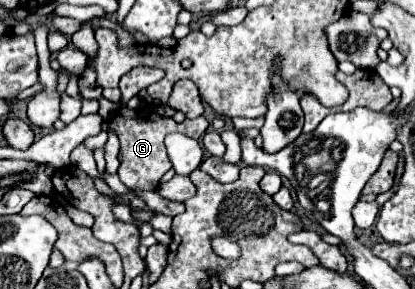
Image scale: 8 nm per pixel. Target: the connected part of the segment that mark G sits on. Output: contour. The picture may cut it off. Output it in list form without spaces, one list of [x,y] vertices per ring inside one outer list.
[[[120,108],[118,112],[114,112],[110,116],[108,126],[114,128],[114,132],[120,138],[120,168],[118,168],[118,176],[122,180],[122,184],[128,186],[130,190],[156,190],[158,184],[160,184],[160,178],[166,174],[166,170],[172,168],[168,156],[166,156],[164,138],[170,132],[182,132],[186,136],[200,138],[210,124],[206,122],[204,116],[194,118],[194,120],[184,120],[182,124],[178,124],[172,118],[162,118],[156,112],[146,110],[146,108],[138,108],[138,110]]]

